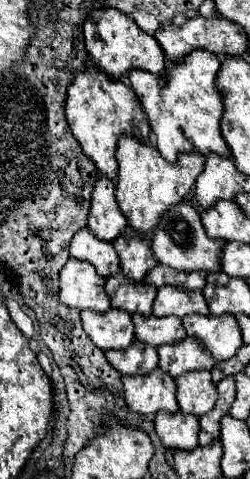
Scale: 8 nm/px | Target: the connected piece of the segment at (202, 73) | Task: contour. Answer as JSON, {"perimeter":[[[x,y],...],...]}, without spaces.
{"perimeter":[[[196,49],[188,53],[180,63],[172,65],[164,79],[160,75],[152,75],[150,71],[130,71],[128,81],[136,95],[142,101],[144,113],[148,115],[152,137],[164,159],[174,163],[180,153],[218,153],[230,155],[230,149],[220,133],[222,119],[222,97],[216,89],[216,75],[220,69],[220,61],[208,49]]]}

